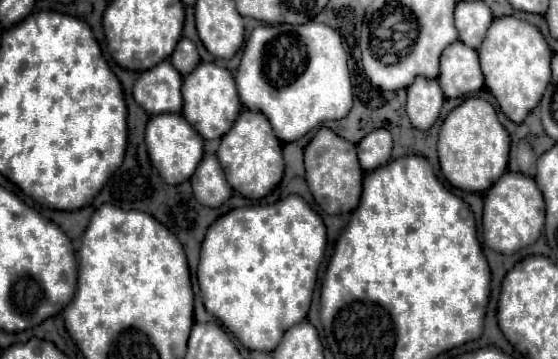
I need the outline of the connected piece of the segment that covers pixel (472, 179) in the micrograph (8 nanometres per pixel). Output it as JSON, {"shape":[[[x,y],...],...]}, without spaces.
{"shape":[[[469,97],[443,121],[437,149],[441,171],[453,187],[471,193],[485,193],[507,171],[511,139],[507,129],[499,123],[495,107],[489,101]]]}

